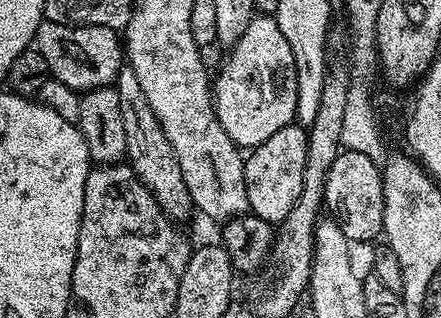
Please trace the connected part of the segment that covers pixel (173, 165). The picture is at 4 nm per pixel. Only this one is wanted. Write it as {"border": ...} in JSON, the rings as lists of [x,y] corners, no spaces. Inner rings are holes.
{"border":[[[129,66],[118,71],[116,87],[120,94],[120,110],[124,114],[124,134],[128,138],[126,160],[138,180],[148,186],[148,190],[169,220],[181,222],[195,211],[192,194],[188,194],[188,186],[184,182],[184,174],[180,170],[180,162],[176,162],[176,154],[168,142],[162,129],[162,123],[156,118],[139,79]]]}

